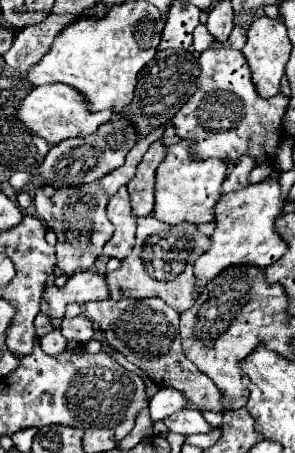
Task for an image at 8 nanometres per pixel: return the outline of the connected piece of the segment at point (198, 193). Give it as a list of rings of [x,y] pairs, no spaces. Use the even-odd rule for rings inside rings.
[[[180,140],[174,146],[168,146],[164,160],[156,170],[156,186],[154,186],[154,218],[166,224],[204,224],[212,222],[212,206],[220,200],[220,186],[226,176],[226,164],[208,158],[208,160],[192,160],[190,142]]]

